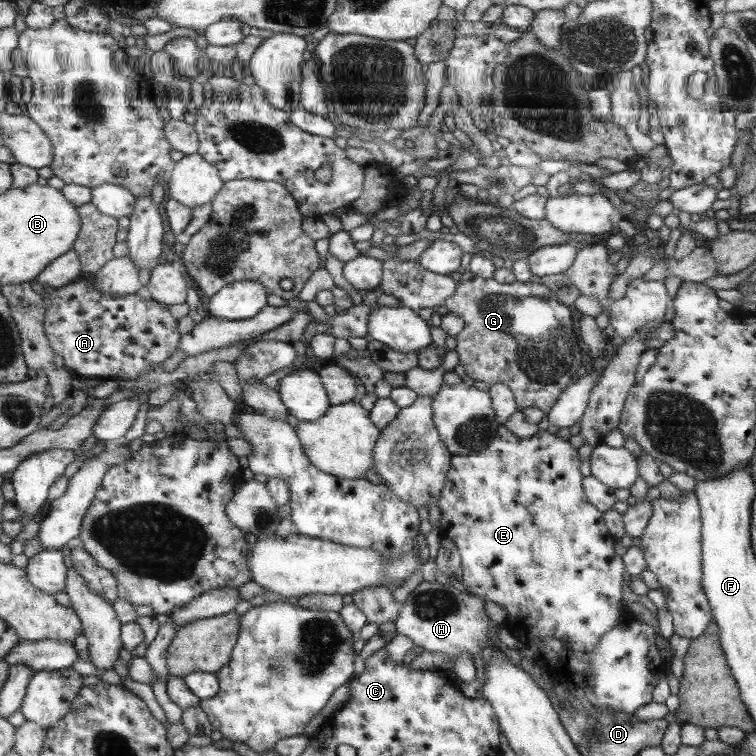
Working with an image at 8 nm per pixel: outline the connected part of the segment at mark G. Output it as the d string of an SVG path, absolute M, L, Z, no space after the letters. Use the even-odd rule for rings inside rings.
M463 271L461 278L457 280L457 288L451 297L443 302L449 313L456 314L464 322L463 328L454 336L456 339L455 351L458 360L465 369L465 375L473 381L483 382L491 387L495 384L505 384L515 400L516 411L522 412L529 406L540 409L543 414L558 401L557 396L562 395L567 384L571 382L571 376L575 376L577 366L581 367L583 360L569 360L573 356L573 350L581 352L577 344L575 332L571 334L571 312L567 306L559 304L557 300L541 300L541 298L517 298L497 292L485 292L487 286L493 288L492 278L479 278L472 272ZM561 344L567 344L567 356L561 354Z

